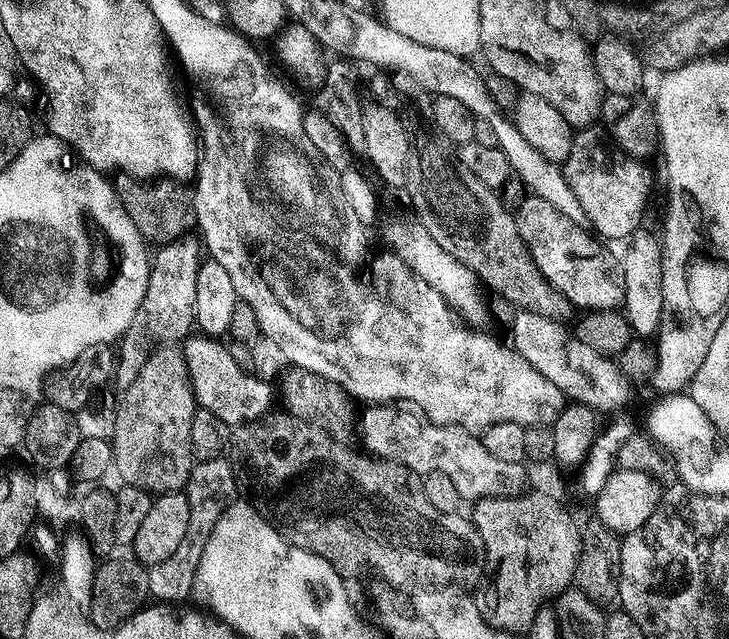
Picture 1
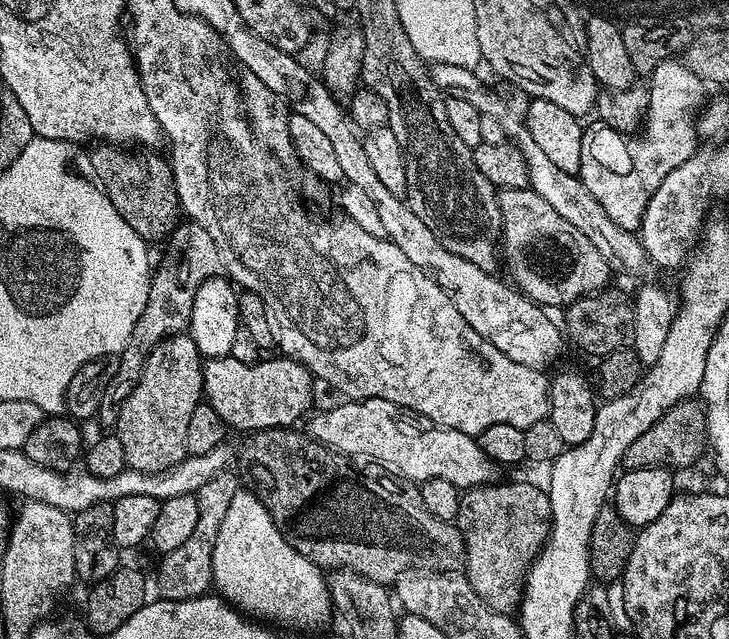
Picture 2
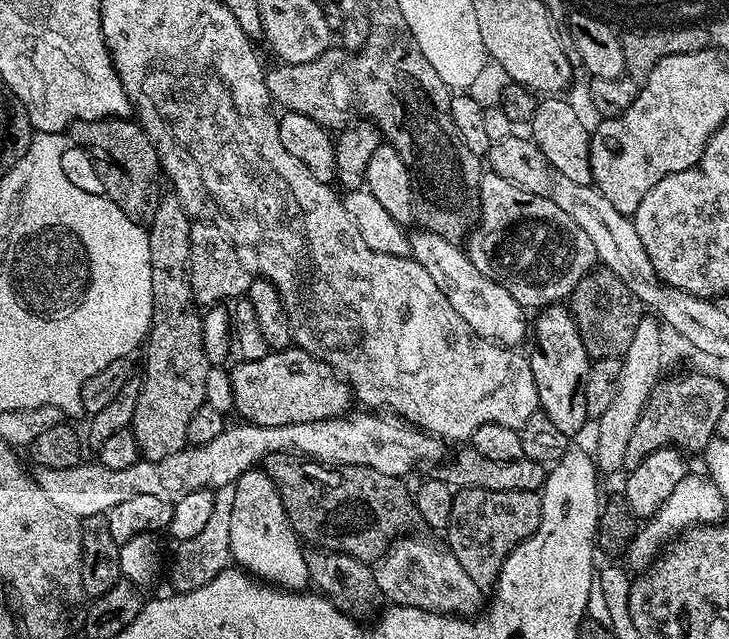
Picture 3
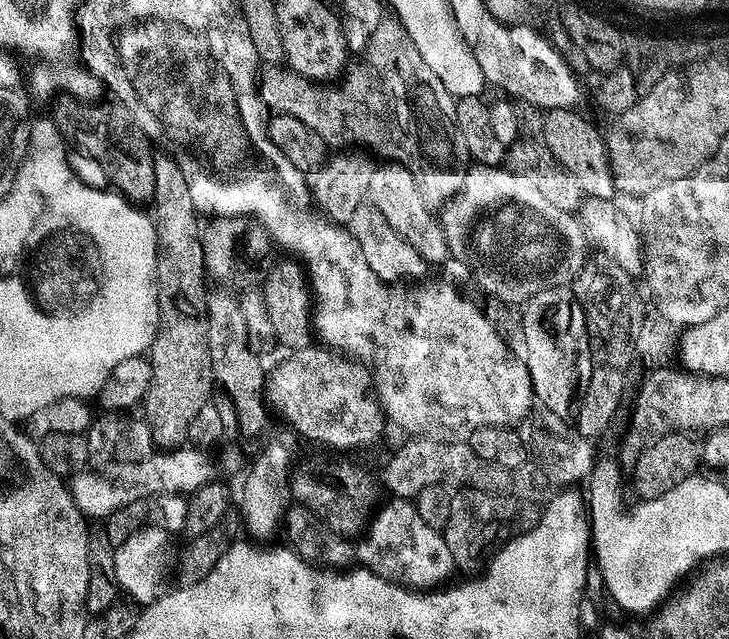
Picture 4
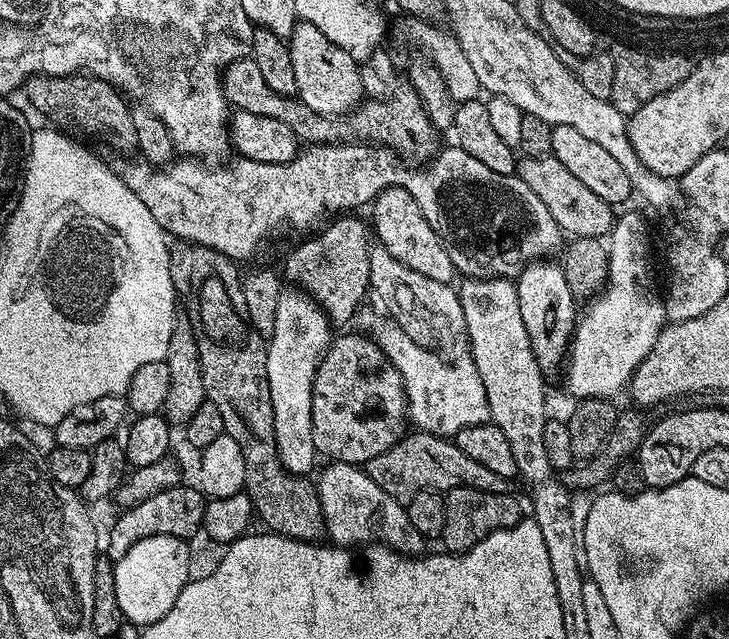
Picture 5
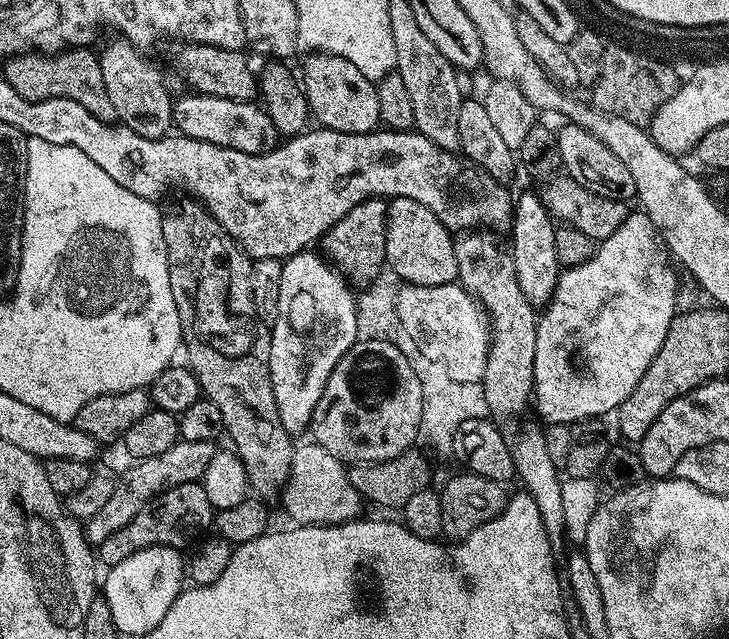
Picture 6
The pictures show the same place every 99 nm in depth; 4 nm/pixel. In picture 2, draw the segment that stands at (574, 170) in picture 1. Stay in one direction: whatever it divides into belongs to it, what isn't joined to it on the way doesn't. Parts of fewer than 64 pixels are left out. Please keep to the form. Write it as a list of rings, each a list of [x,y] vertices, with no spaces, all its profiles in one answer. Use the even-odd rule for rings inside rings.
[[[664,60],[651,72],[648,115],[642,125],[644,136],[625,134],[602,122],[589,123],[582,134],[582,166],[578,177],[590,196],[606,210],[610,221],[623,231],[635,233],[639,229],[654,190],[662,186],[662,178],[697,155],[698,124],[694,112],[692,116],[692,107],[705,99],[706,84],[687,63],[679,64],[677,60]]]

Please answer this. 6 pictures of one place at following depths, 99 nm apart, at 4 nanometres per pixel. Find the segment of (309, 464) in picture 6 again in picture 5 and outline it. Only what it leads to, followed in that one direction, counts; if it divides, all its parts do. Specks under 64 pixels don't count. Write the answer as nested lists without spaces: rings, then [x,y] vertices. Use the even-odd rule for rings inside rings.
[[[339,462],[325,465],[320,472],[320,480],[315,481],[315,487],[320,496],[326,536],[333,545],[364,546],[375,537],[395,552],[420,554],[425,551],[426,538],[410,526],[407,507],[401,501],[390,498],[390,494],[386,494],[386,490],[382,490],[382,486],[378,486],[378,482],[374,482],[363,467]]]

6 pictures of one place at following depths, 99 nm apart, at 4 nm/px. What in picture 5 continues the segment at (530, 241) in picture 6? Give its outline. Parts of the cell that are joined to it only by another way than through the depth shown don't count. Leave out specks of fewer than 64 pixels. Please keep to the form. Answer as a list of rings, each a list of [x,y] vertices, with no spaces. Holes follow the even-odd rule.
[[[548,258],[536,260],[533,264],[525,266],[514,280],[518,290],[518,310],[522,310],[522,322],[526,322],[526,332],[530,334],[530,346],[534,350],[534,358],[545,374],[552,374],[559,368],[561,371],[572,342],[572,333],[576,331],[576,321],[578,319],[577,297],[573,296],[570,286],[566,286],[566,274],[563,267],[559,263],[552,263],[556,262]]]

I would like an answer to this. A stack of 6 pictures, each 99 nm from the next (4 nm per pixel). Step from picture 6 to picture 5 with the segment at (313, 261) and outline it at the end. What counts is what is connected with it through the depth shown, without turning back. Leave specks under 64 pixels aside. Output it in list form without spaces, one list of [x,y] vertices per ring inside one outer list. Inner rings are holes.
[[[295,286],[285,287],[278,298],[274,330],[266,340],[266,378],[274,406],[276,450],[285,470],[291,474],[309,475],[318,458],[312,425],[312,391],[320,360],[333,339],[334,328],[323,307],[307,292]]]

